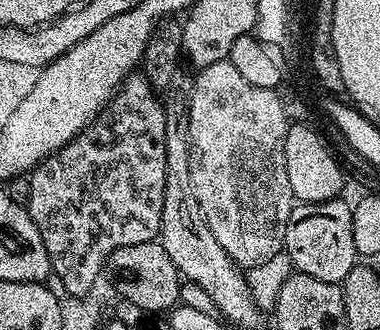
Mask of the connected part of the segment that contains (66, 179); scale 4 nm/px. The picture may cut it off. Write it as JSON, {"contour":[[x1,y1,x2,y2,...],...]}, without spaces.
{"contour":[[132,73,124,79,119,90,115,92,111,102,103,108,103,111,96,117,94,123,91,123,80,133,73,141,69,141,60,149,54,151,47,159,43,159,30,172,29,180,31,182,31,195,25,204,29,217,33,221,33,225,37,225,37,229,41,233,41,239,45,241,45,247,51,258,51,269,54,278,63,282,63,287,67,290,68,296,82,296,84,293,90,292,90,287,99,279,99,274,104,274,105,268,108,266,110,257,117,249,125,249,129,245,141,245,142,243,150,243,160,234,162,225,162,205,163,194,166,185,166,157,165,157,165,109,160,92,151,87,150,81,143,73]]}

